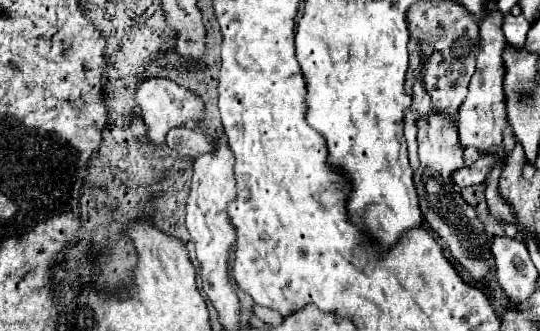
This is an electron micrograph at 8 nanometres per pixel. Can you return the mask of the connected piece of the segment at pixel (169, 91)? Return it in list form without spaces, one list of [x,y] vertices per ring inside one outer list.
[[[145,78],[135,86],[135,102],[141,110],[141,120],[147,130],[147,140],[153,146],[165,144],[165,134],[175,128],[189,124],[191,120],[199,120],[203,114],[203,102],[197,94],[185,90],[183,86],[167,80],[167,78]]]

